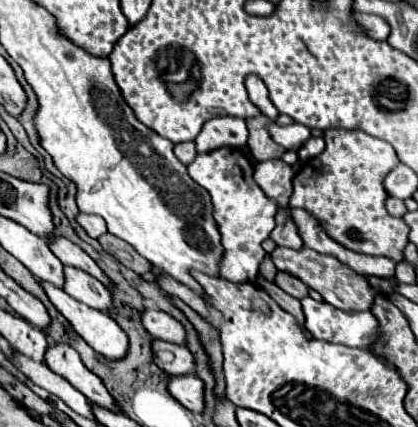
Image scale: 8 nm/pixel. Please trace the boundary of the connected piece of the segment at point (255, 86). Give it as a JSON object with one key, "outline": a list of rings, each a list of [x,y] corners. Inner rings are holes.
{"outline":[[[248,76],[248,78],[246,78],[246,88],[248,88],[248,96],[254,100],[254,104],[258,104],[260,110],[262,110],[270,120],[276,122],[276,118],[278,118],[280,114],[278,110],[270,104],[270,100],[268,100],[268,90],[266,90],[266,86],[262,84],[262,80],[260,80],[258,76]]]}

